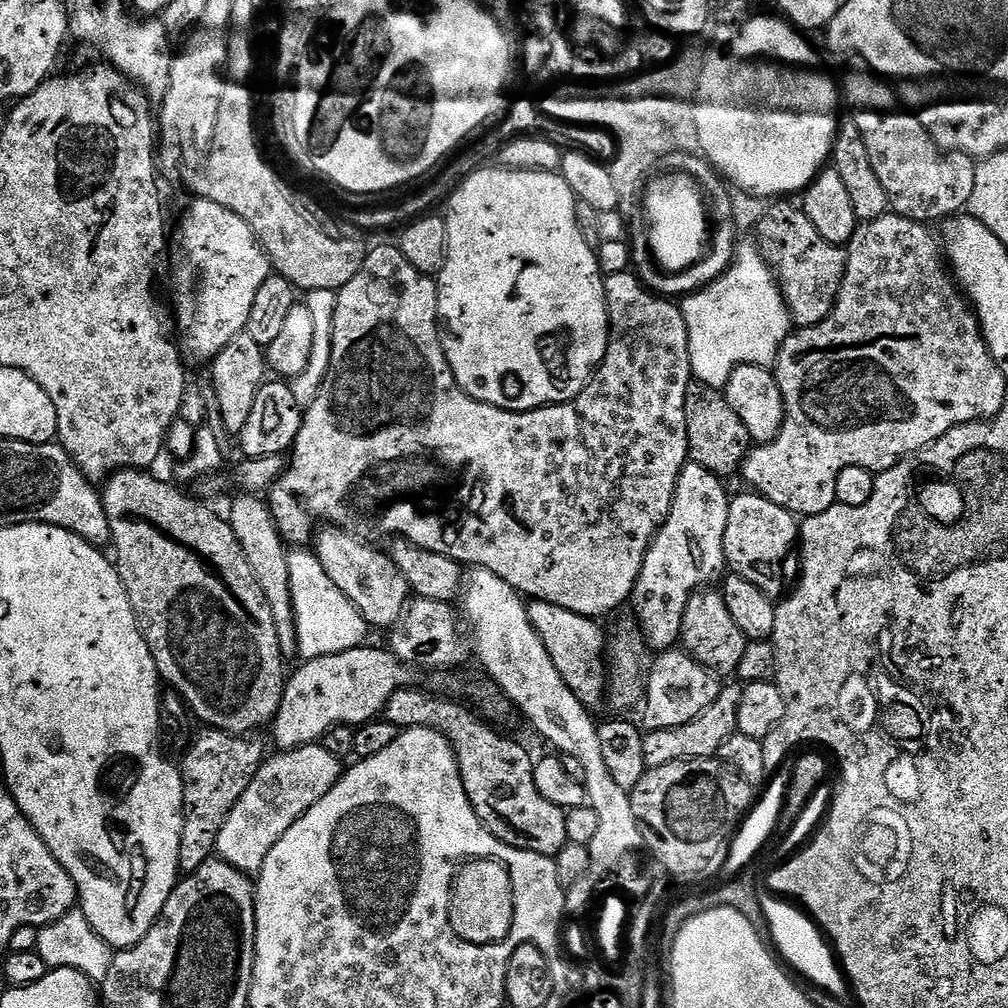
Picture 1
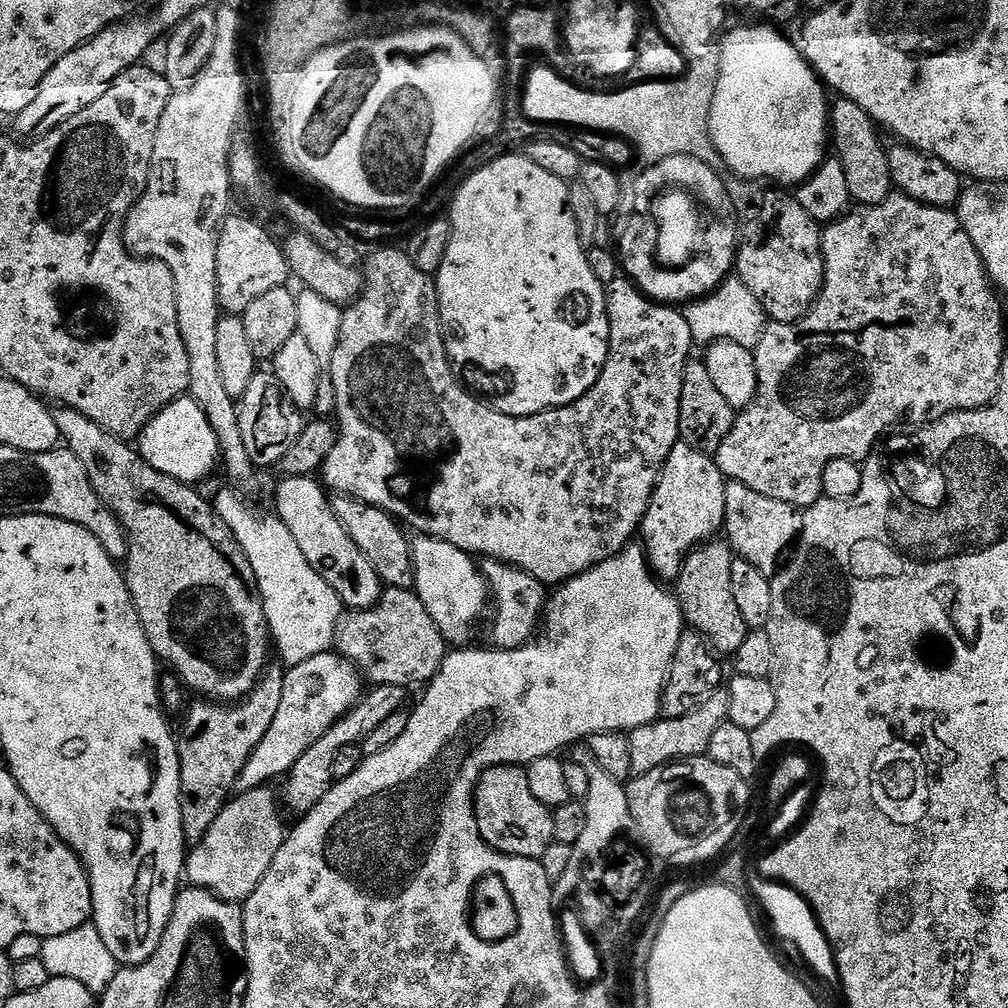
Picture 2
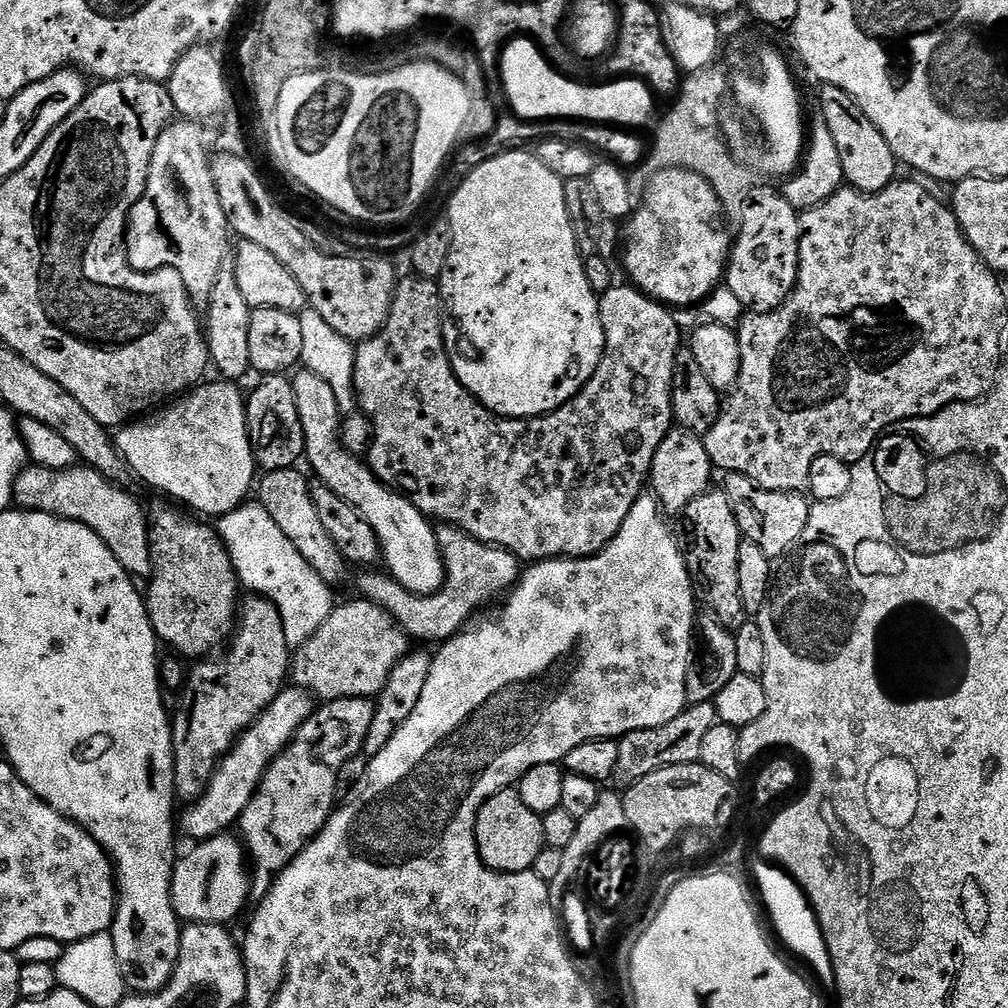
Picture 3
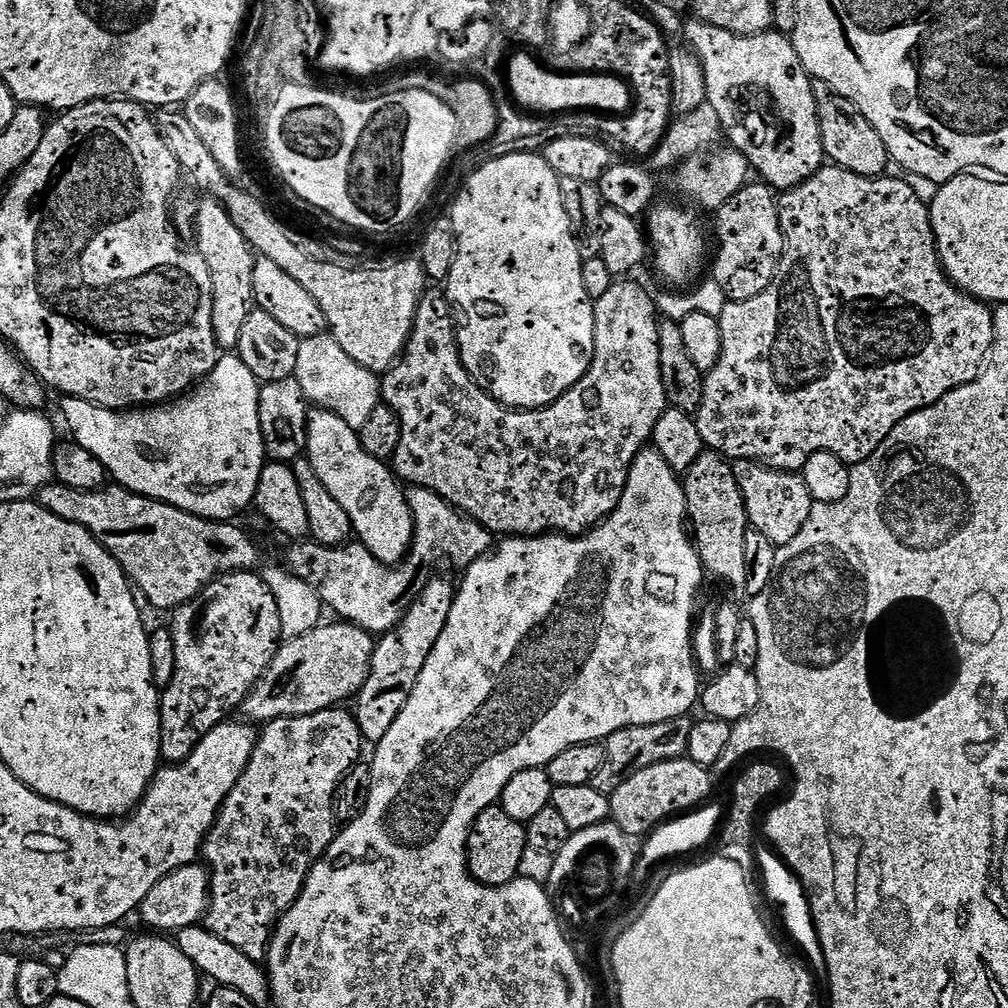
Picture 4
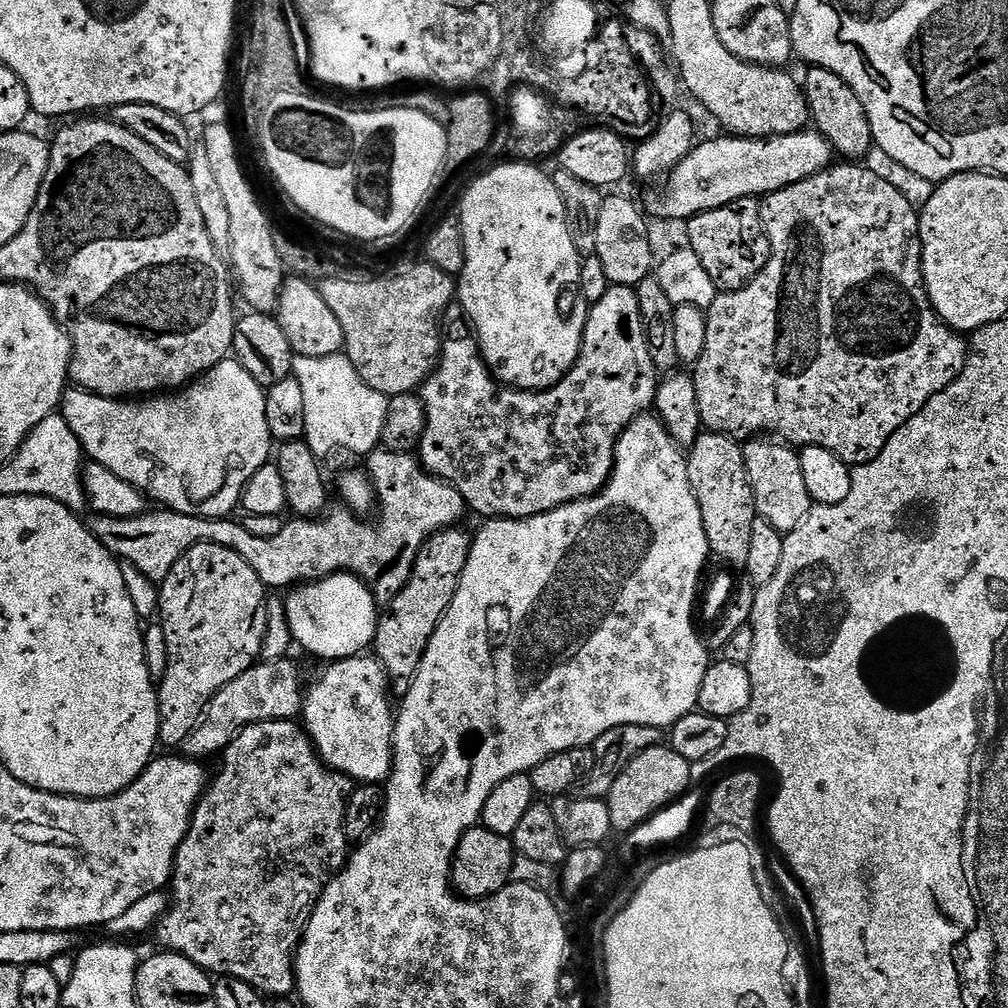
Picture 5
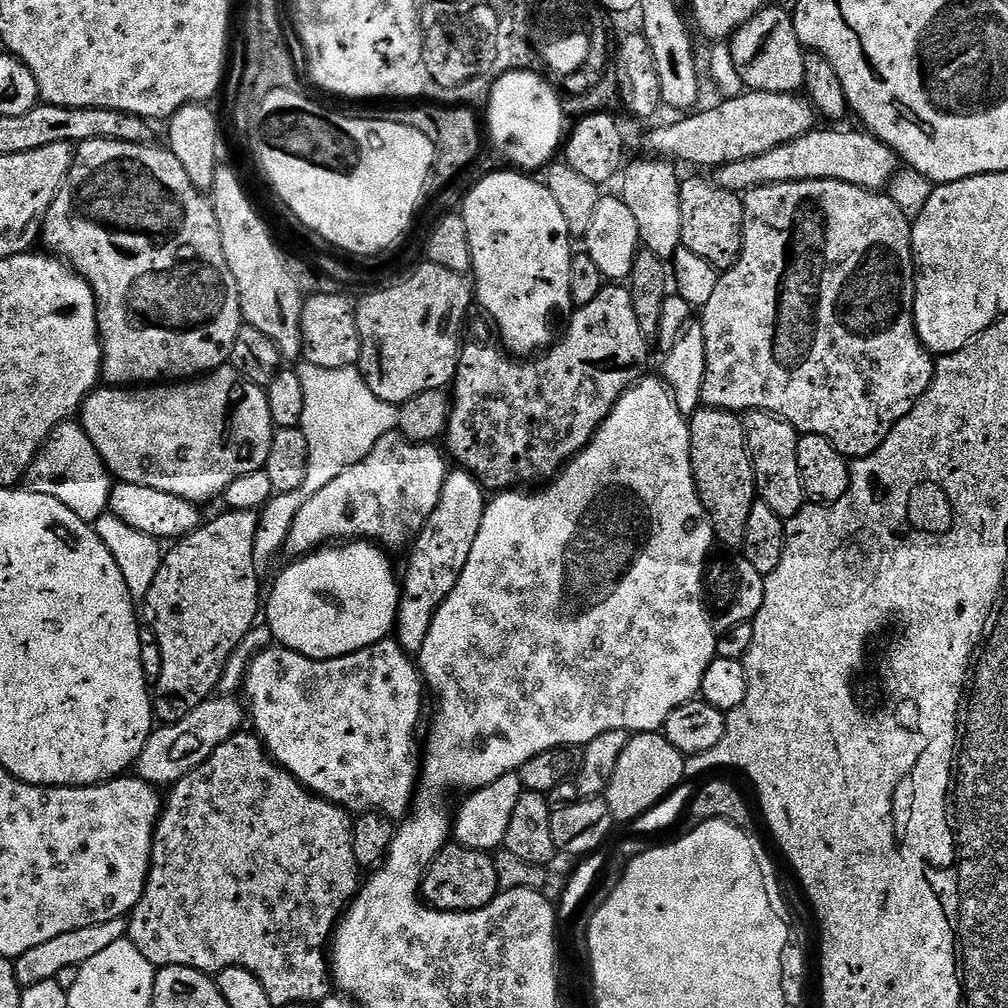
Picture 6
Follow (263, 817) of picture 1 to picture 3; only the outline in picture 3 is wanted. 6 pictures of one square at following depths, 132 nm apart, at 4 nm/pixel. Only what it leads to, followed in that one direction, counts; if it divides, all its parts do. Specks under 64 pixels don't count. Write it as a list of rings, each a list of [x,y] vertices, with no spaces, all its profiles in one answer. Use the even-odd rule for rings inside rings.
[[[221,834],[219,836],[212,836],[209,840],[201,840],[195,845],[193,852],[188,852],[179,857],[176,862],[176,868],[172,872],[172,905],[176,911],[176,915],[180,917],[181,921],[191,922],[194,924],[222,924],[225,926],[231,925],[231,920],[239,914],[244,908],[244,903],[249,903],[250,900],[250,868],[246,863],[246,853],[244,845],[235,835]]]

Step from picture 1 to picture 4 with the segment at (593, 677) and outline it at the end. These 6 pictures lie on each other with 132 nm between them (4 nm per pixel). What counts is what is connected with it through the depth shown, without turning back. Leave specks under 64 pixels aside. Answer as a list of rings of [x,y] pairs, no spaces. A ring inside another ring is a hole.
[[[412,486],[406,495],[414,522],[412,547],[395,566],[378,562],[378,558],[359,542],[340,544],[337,548],[315,542],[296,542],[288,552],[287,567],[316,591],[325,609],[333,608],[341,621],[356,624],[373,634],[394,630],[394,626],[402,622],[409,606],[437,571],[436,556],[440,560],[448,559],[459,570],[466,570],[494,548],[493,532],[457,512],[453,504],[446,503],[434,490]]]

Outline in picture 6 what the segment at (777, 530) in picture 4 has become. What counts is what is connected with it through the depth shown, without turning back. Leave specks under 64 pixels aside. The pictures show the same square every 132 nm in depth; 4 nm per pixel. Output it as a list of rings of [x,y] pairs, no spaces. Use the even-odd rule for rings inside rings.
[[[749,412],[743,417],[744,437],[748,443],[748,453],[754,466],[756,495],[766,502],[774,514],[787,522],[804,509],[806,497],[802,486],[802,470],[798,470],[798,442],[801,433],[793,424],[787,424],[781,416],[772,412]]]

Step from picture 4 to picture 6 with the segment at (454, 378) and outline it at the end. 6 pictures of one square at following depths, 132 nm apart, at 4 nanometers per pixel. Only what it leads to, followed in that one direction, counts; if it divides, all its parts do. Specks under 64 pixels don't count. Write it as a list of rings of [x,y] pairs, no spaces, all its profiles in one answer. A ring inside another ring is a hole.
[[[605,286],[598,294],[598,298],[594,298],[594,302],[590,302],[581,308],[576,308],[571,313],[570,319],[567,321],[566,327],[556,343],[535,358],[523,360],[513,358],[509,353],[505,352],[494,335],[493,325],[487,319],[481,318],[481,320],[474,321],[473,324],[471,321],[470,332],[471,328],[472,341],[469,344],[467,341],[461,347],[456,378],[450,385],[452,413],[448,419],[448,431],[446,433],[448,448],[446,447],[446,452],[453,461],[456,459],[455,463],[459,467],[470,473],[483,488],[492,494],[516,490],[521,486],[540,486],[559,476],[560,471],[592,441],[592,435],[600,429],[602,422],[614,410],[614,406],[622,398],[625,390],[634,387],[639,380],[645,379],[647,373],[644,371],[648,368],[650,341],[642,334],[642,326],[638,326],[638,318],[634,315],[632,295],[628,293],[627,287],[624,286]]]

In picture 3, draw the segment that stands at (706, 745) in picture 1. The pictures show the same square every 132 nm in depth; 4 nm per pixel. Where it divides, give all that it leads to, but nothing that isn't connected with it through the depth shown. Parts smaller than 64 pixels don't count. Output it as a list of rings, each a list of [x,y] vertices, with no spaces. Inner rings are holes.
[[[712,700],[701,704],[689,704],[678,718],[666,722],[666,726],[654,726],[650,730],[634,730],[616,740],[618,746],[618,763],[614,765],[611,787],[623,790],[634,786],[646,774],[654,774],[654,770],[662,770],[666,766],[682,766],[695,764],[702,754],[702,741],[710,726],[718,723],[716,706]]]

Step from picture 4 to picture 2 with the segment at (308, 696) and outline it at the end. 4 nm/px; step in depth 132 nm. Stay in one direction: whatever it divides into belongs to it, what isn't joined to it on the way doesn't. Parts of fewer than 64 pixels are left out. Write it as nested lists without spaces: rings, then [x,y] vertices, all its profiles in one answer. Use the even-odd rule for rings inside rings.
[[[385,587],[373,608],[362,608],[345,615],[338,633],[339,655],[349,660],[372,686],[427,685],[438,674],[449,651],[434,618],[430,618],[429,611],[412,588]]]

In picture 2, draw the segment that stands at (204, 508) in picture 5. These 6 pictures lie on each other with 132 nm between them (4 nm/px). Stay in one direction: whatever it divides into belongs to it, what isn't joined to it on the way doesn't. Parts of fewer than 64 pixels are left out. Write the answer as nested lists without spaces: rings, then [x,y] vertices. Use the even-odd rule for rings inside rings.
[[[181,398],[167,404],[140,433],[138,451],[143,460],[154,466],[154,470],[193,486],[199,485],[199,480],[206,479],[222,460],[220,442],[202,412],[202,406],[191,398]]]

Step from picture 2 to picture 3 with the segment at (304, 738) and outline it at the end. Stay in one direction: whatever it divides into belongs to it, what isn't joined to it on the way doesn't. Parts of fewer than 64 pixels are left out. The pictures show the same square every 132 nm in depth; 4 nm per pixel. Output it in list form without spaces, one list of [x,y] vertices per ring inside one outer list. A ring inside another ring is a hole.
[[[285,687],[284,691],[266,706],[266,710],[249,728],[243,732],[236,744],[225,754],[216,767],[216,773],[210,778],[206,790],[195,802],[189,803],[184,817],[179,817],[178,824],[192,842],[209,840],[212,836],[227,833],[228,828],[237,823],[246,810],[250,798],[258,790],[266,770],[282,754],[282,750],[292,741],[292,736],[312,717],[314,697],[305,688]],[[313,703],[313,704],[312,704]],[[184,827],[184,828],[183,828]]]

